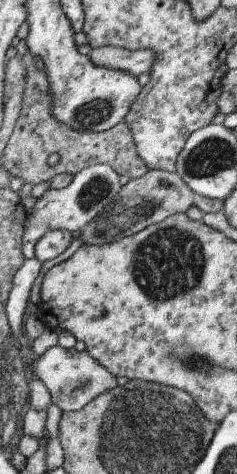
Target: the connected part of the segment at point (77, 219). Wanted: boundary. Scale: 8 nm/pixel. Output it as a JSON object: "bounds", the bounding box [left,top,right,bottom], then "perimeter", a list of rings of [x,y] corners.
{"bounds":[21,165,130,259],"perimeter":[[[90,165],[73,175],[72,180],[61,189],[48,187],[44,193],[35,200],[30,212],[23,222],[21,234],[21,251],[24,259],[31,259],[35,242],[47,232],[60,229],[63,231],[81,231],[87,222],[106,207],[112,207],[114,198],[121,186],[130,178],[118,176],[108,165]]]}

